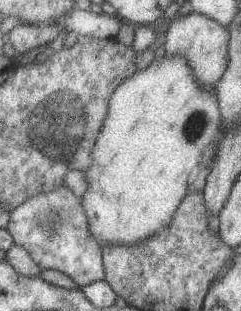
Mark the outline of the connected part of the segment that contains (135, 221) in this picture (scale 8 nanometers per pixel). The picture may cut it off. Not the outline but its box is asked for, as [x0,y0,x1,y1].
[81,55,221,245]

